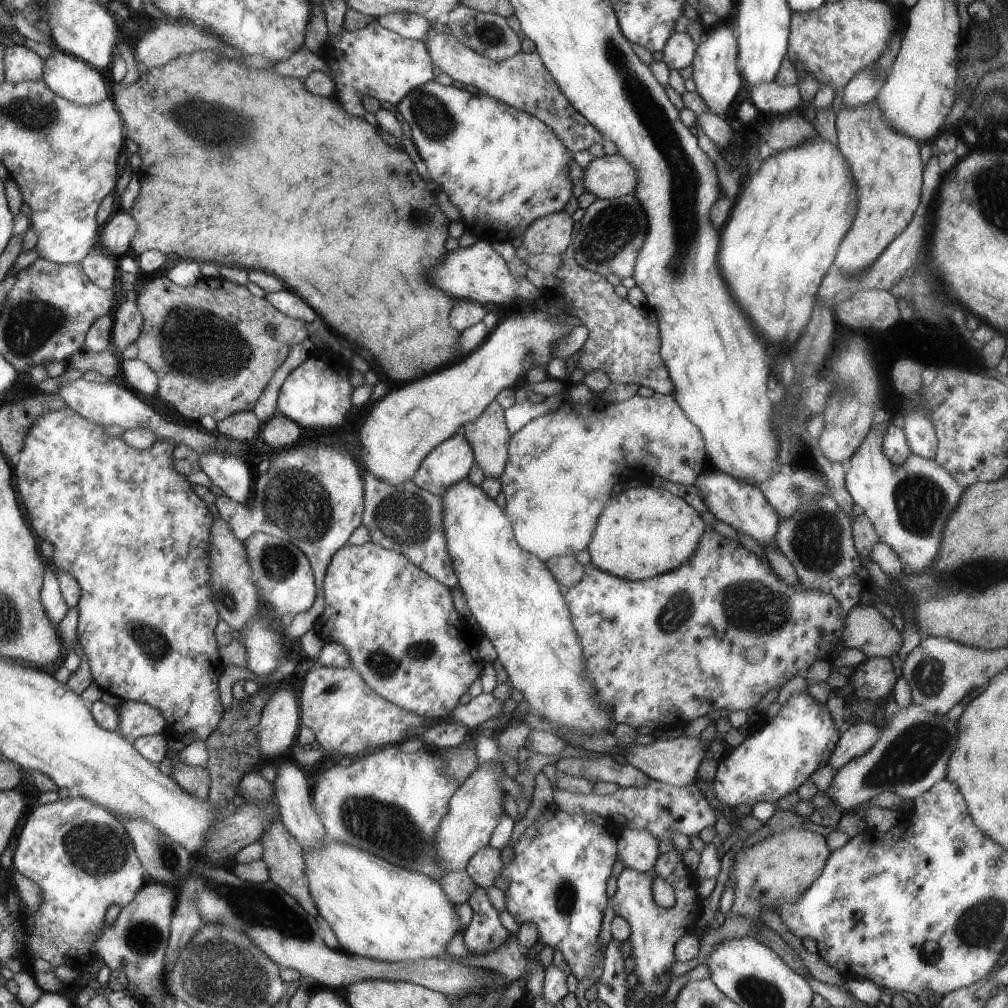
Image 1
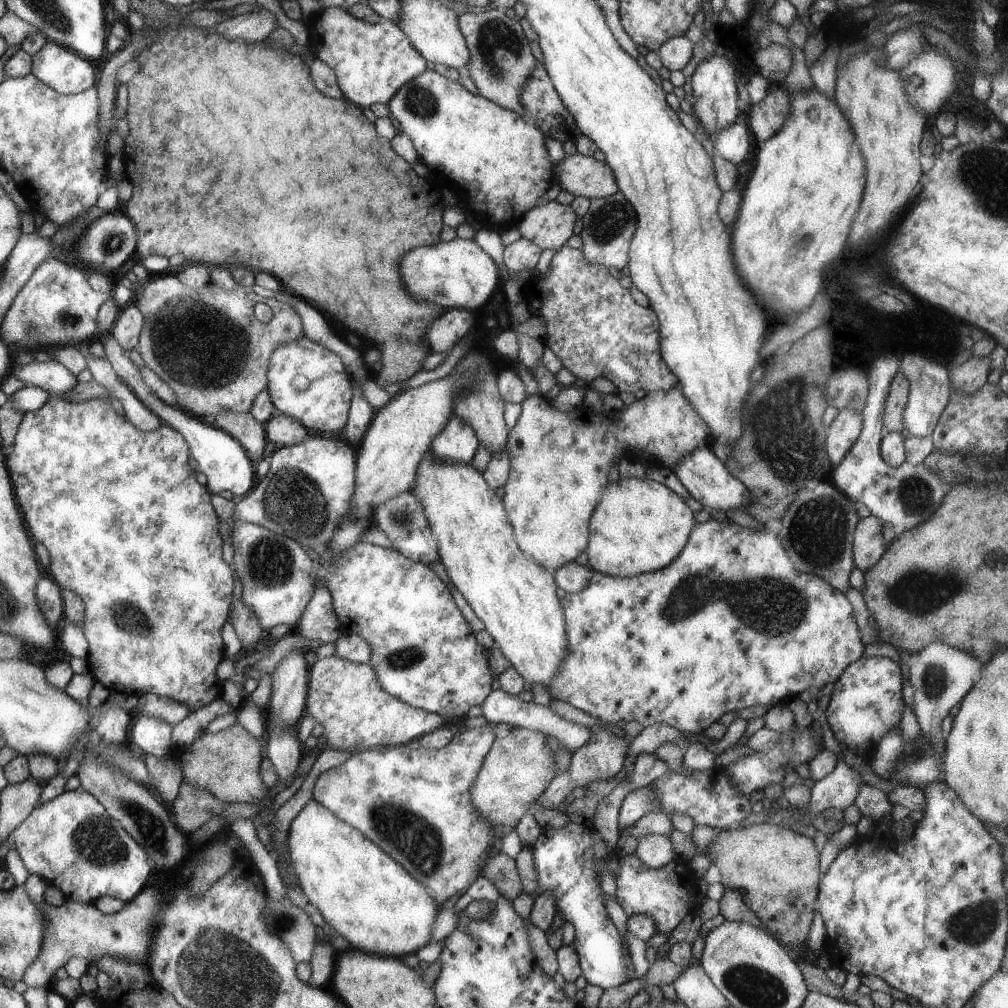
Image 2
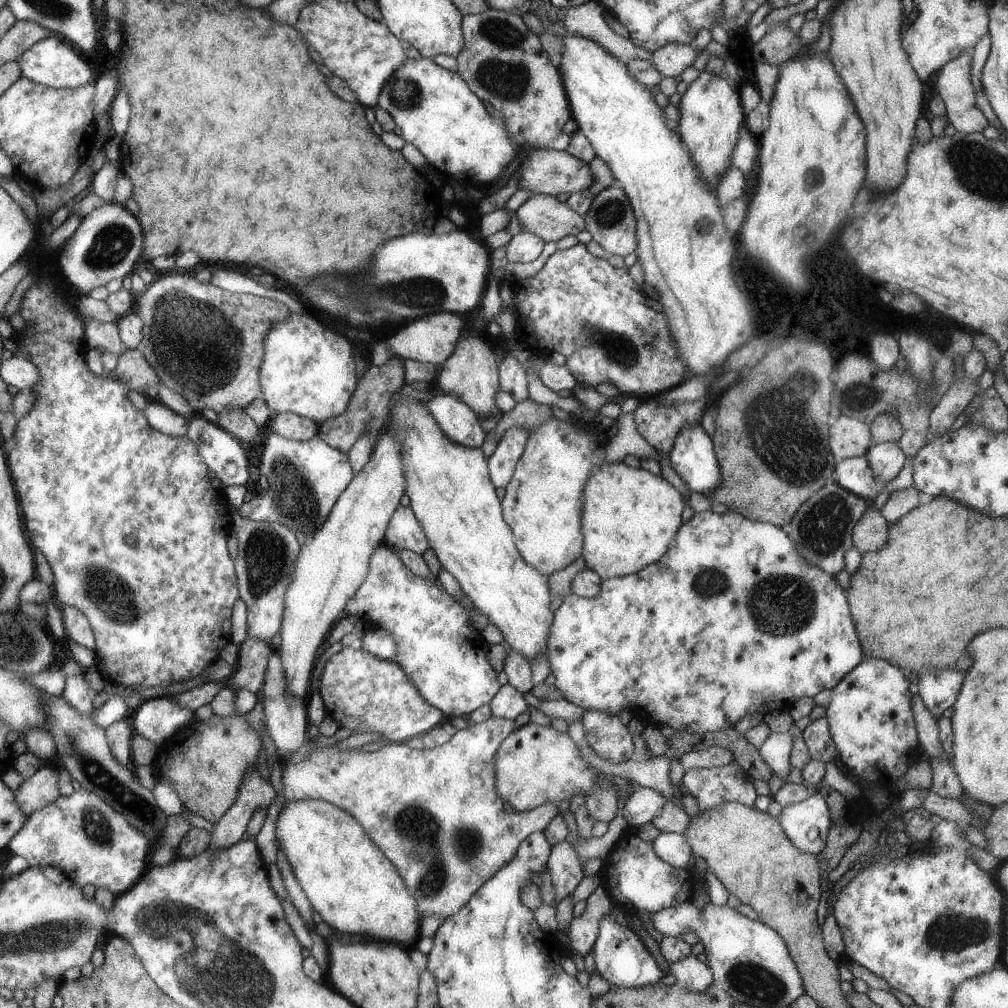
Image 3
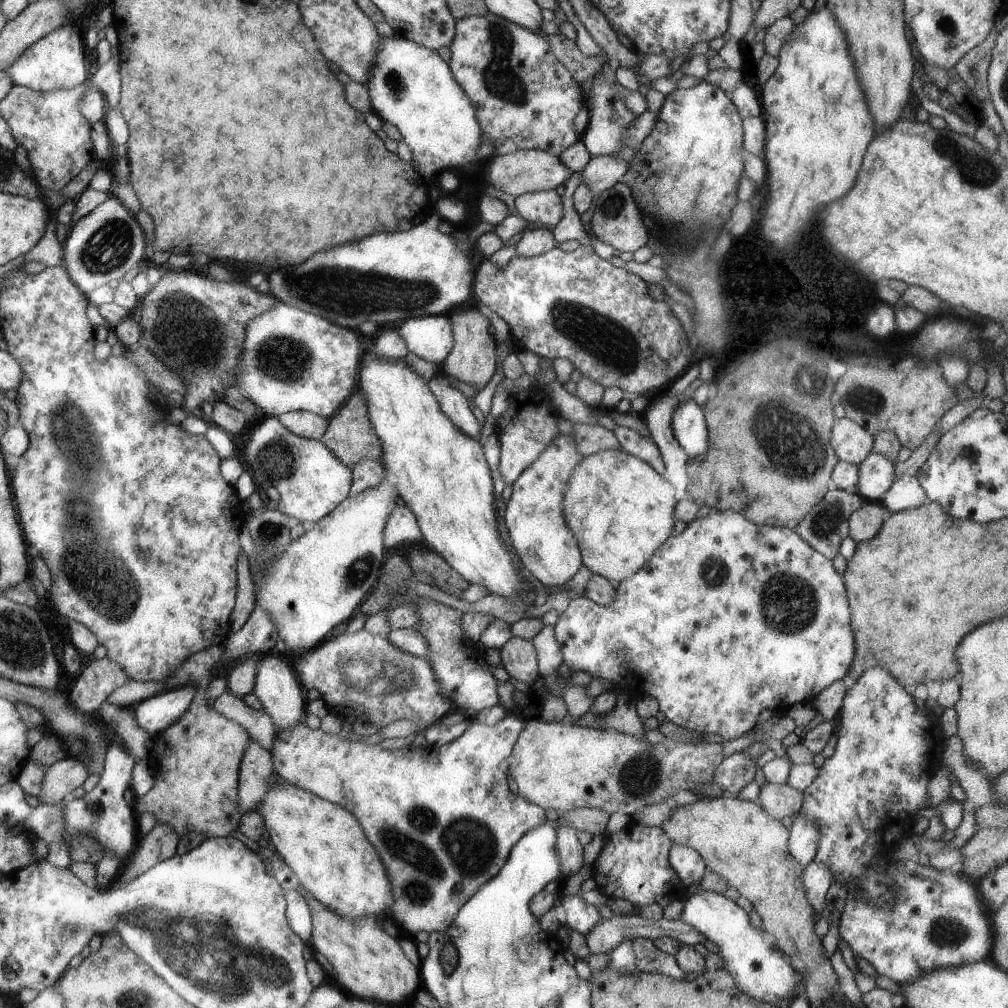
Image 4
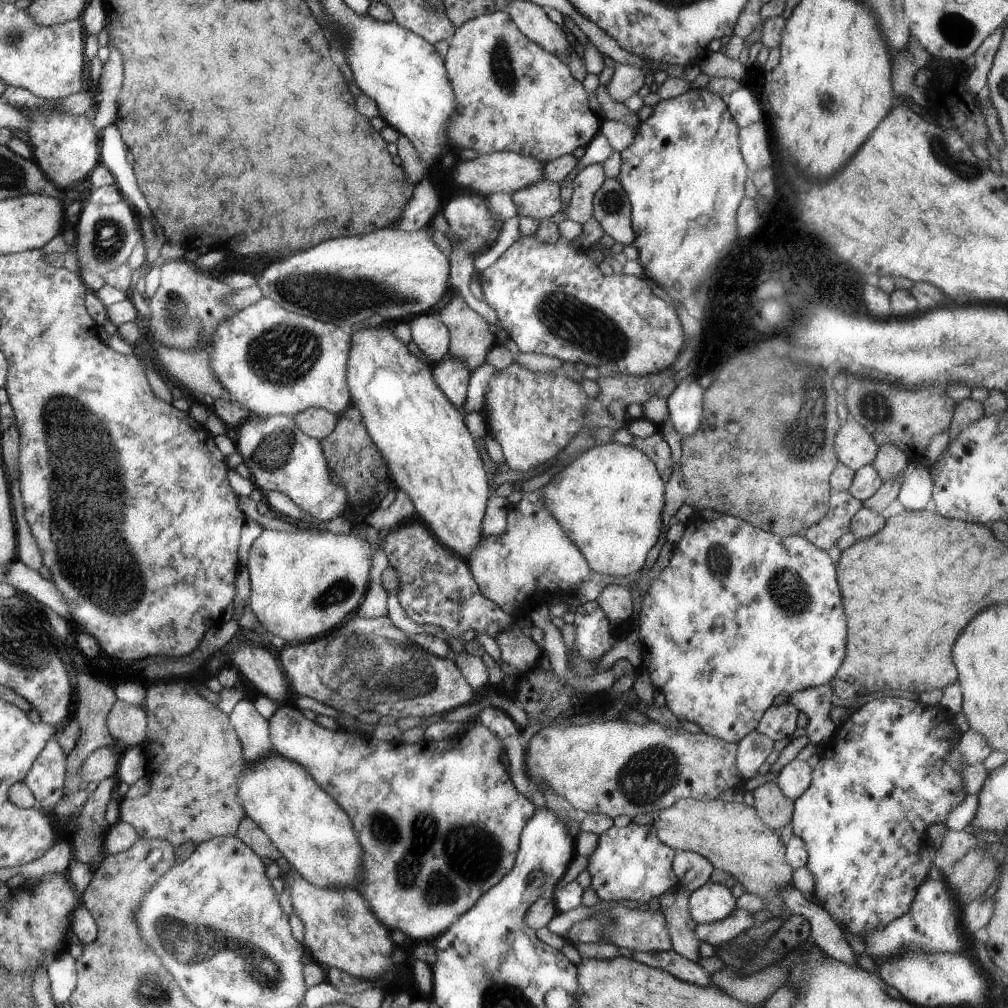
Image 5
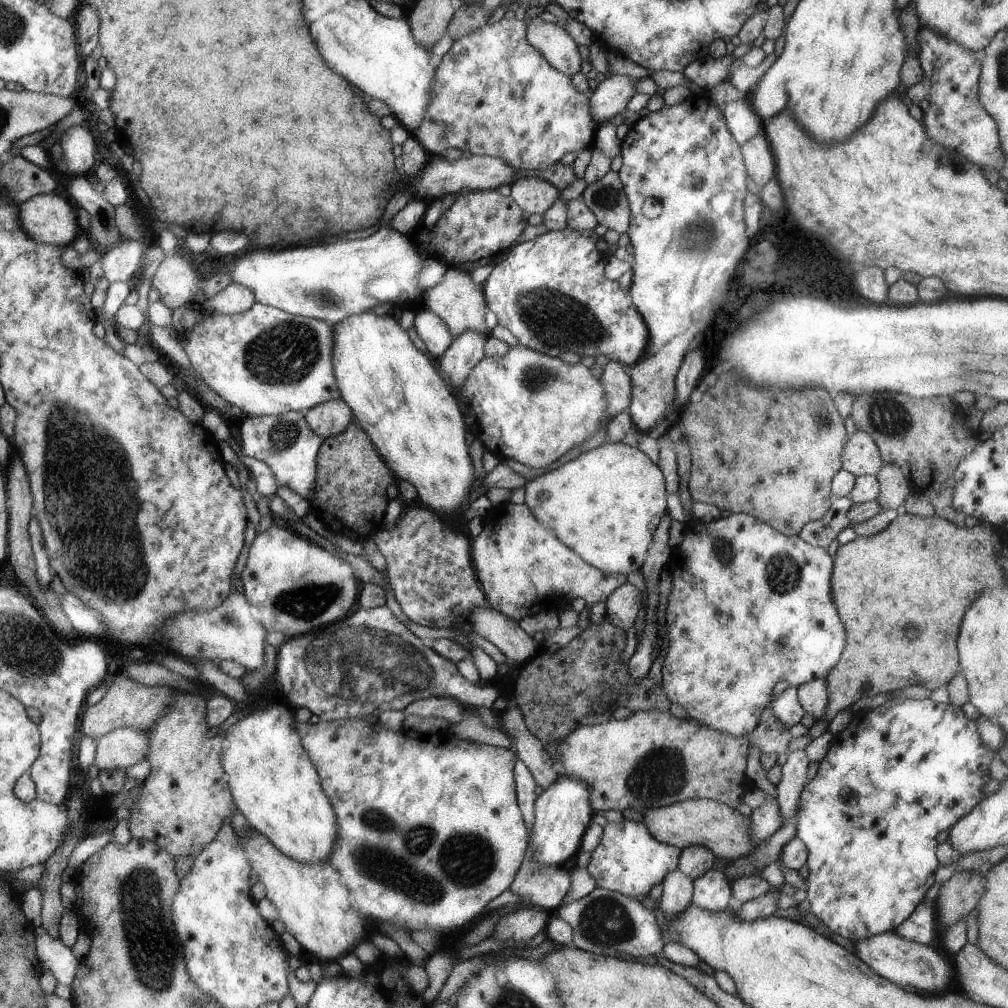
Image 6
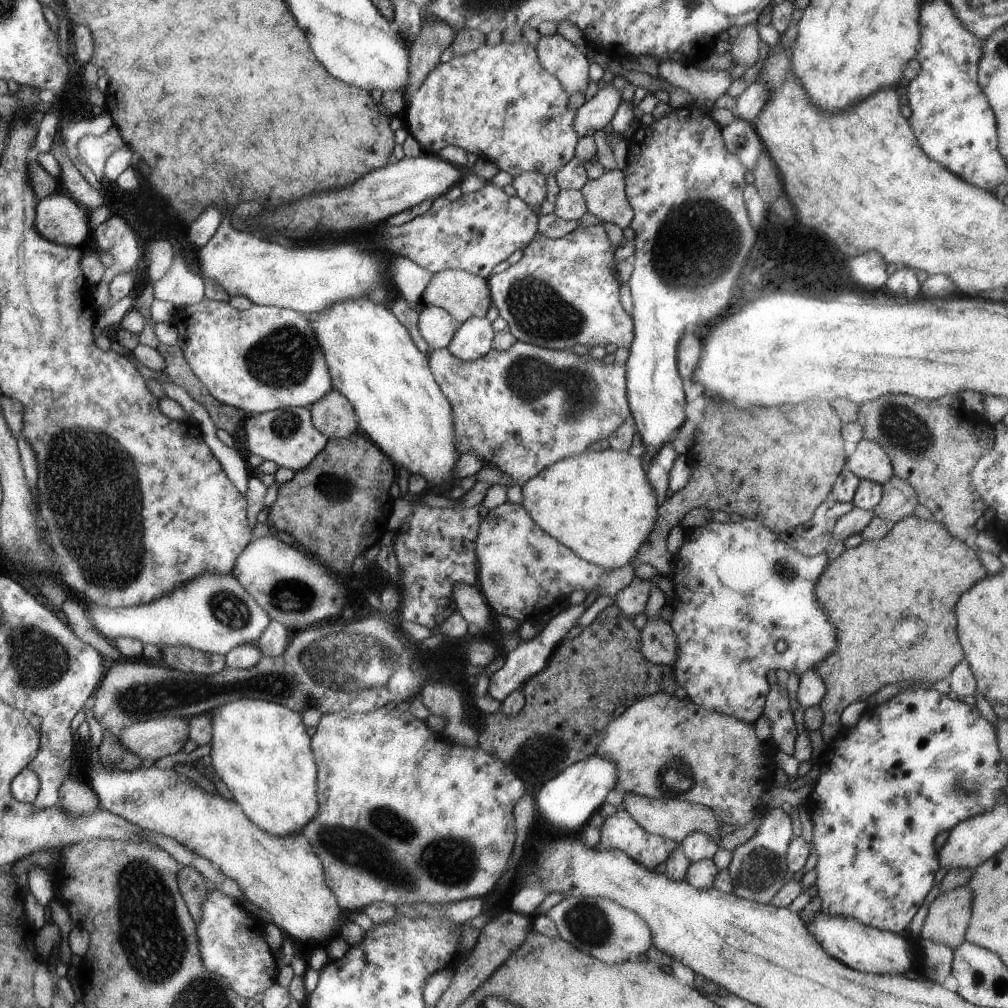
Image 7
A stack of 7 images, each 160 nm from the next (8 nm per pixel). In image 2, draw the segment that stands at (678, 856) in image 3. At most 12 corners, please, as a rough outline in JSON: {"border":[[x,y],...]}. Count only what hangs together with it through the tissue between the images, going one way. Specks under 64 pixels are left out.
{"border":[[668,835],[640,837],[635,853],[655,869],[677,860]]}

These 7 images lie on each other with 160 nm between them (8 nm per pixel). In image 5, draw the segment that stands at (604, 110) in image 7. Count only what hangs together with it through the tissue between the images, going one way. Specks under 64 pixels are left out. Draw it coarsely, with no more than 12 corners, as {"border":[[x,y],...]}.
{"border":[[619,64],[605,87],[623,103],[647,84],[642,69]]}

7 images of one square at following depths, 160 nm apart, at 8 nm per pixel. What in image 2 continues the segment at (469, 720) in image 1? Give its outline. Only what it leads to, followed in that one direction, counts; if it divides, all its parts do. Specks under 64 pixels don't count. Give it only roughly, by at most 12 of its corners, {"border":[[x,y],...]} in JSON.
{"border":[[502,688],[481,704],[488,723],[506,722],[583,747],[588,727]]}

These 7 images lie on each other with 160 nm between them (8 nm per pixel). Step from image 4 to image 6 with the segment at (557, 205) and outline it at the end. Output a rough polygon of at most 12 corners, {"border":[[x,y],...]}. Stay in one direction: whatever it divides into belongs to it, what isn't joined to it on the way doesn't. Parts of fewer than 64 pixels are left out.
{"border":[[547,180],[514,182],[511,197],[526,214],[544,214],[560,198]]}

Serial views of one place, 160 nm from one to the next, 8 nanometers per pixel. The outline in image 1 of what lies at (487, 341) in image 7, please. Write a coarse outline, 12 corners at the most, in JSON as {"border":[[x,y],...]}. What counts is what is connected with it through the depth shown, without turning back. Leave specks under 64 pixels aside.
{"border":[[461,432],[440,443],[414,484],[438,496],[476,464]]}

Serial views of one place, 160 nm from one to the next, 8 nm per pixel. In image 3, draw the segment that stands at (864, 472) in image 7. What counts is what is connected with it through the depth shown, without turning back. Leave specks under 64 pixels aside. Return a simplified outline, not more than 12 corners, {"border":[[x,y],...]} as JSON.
{"border":[[846,415],[831,422],[831,454],[864,457],[869,425]]}

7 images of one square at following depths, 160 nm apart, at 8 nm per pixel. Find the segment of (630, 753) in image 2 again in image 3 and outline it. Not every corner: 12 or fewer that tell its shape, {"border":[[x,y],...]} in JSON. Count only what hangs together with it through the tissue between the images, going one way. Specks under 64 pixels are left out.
{"border":[[628,799],[618,800],[618,814],[604,835],[586,840],[569,832],[581,864],[588,858],[605,862],[628,824],[621,813]]}

